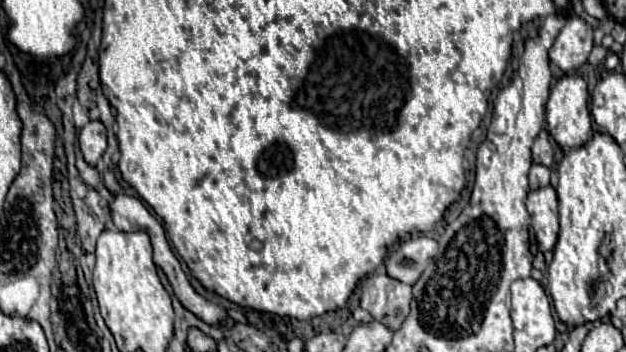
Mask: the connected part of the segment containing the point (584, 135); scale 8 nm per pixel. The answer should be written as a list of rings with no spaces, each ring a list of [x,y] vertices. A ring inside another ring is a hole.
[[[578,73],[560,77],[556,87],[550,91],[550,99],[546,103],[546,125],[548,125],[548,133],[562,149],[580,147],[592,137],[592,117],[588,111],[588,87]]]

